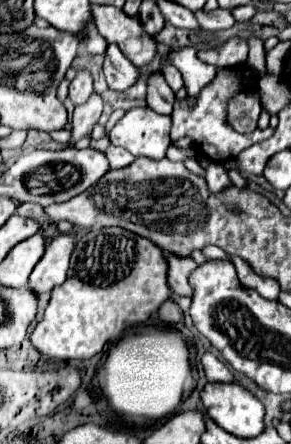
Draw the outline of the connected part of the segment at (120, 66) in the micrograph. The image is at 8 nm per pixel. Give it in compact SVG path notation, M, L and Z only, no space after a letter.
M108 44L108 48L106 48L104 76L106 76L108 86L118 92L130 88L138 78L136 66L122 54L118 44Z

